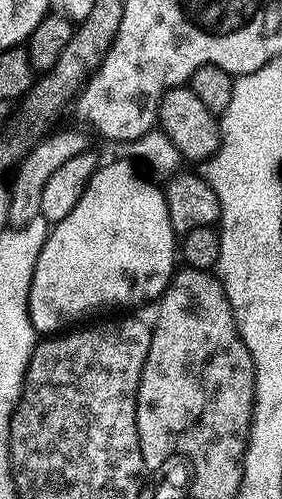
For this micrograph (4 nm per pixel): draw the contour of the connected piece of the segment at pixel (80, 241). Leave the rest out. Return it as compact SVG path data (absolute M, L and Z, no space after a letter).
M115 158L112 164L100 163L77 206L48 231L45 246L35 263L27 303L36 333L62 333L74 316L83 316L94 308L158 301L171 283L177 268L177 234L169 222L167 198L160 185L158 188L150 184L138 170L132 161L122 158Z

